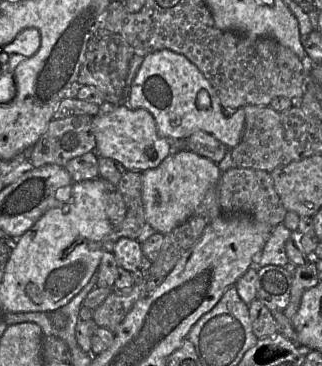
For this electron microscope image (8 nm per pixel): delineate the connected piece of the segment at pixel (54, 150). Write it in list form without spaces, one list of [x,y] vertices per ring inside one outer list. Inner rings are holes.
[[[76,115],[63,119],[53,118],[32,147],[29,161],[35,168],[46,165],[65,167],[71,159],[94,152],[95,149],[93,117]]]

